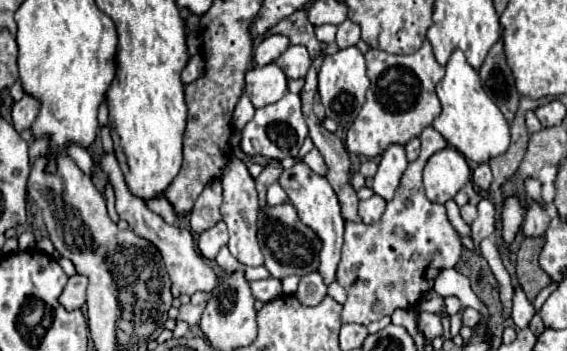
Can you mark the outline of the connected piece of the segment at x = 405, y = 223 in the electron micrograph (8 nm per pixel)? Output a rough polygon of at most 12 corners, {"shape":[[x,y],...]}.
{"shape":[[431,126],[373,226],[345,224],[343,322],[413,308],[461,258],[421,172]]}

